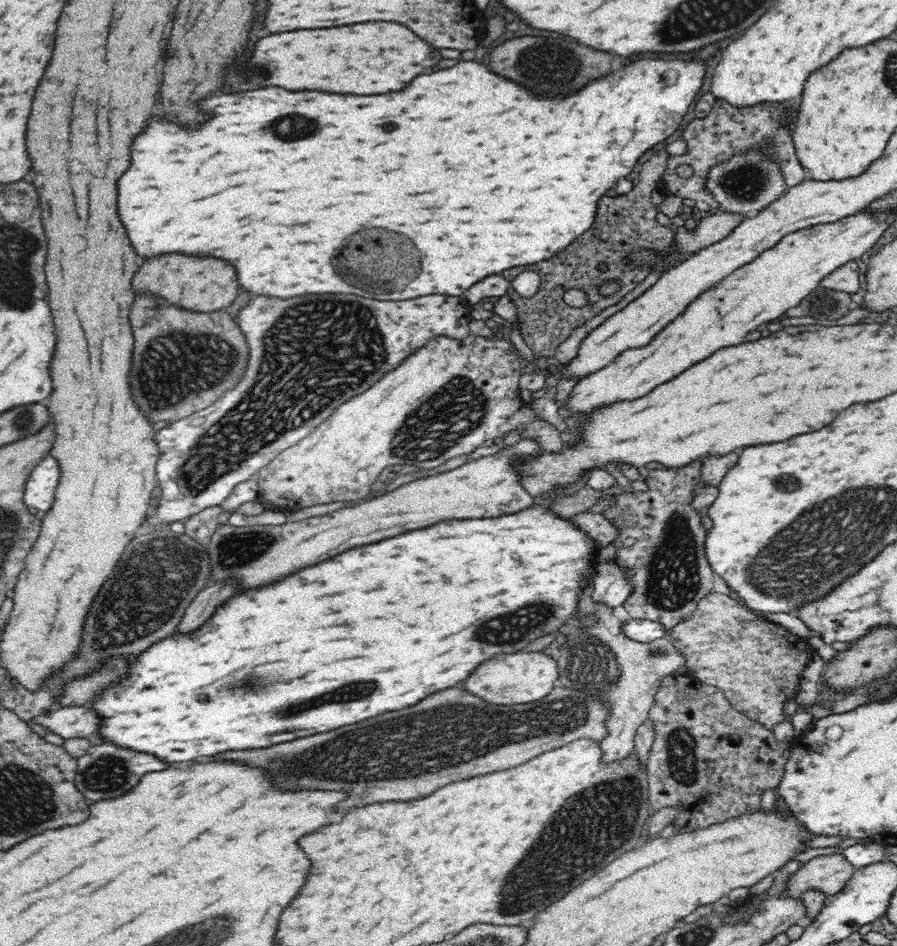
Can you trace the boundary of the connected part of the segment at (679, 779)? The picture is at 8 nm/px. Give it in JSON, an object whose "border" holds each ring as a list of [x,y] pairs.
{"border":[[[674,673],[662,681],[660,688],[658,688],[655,694],[654,702],[649,712],[649,718],[654,724],[655,732],[652,752],[650,752],[650,757],[648,757],[649,802],[652,813],[658,812],[658,810],[664,810],[664,808],[679,810],[672,822],[675,825],[674,834],[692,832],[701,828],[706,828],[714,823],[724,822],[725,820],[742,814],[748,814],[748,812],[756,812],[756,810],[762,809],[763,802],[762,799],[760,799],[761,792],[777,788],[784,775],[785,765],[792,755],[790,743],[786,744],[786,742],[779,742],[776,740],[774,733],[770,731],[770,729],[764,727],[762,723],[748,718],[748,715],[744,715],[744,713],[732,707],[732,703],[726,700],[726,697],[718,688],[702,683],[702,681],[698,680],[696,675],[692,673],[683,675]]]}

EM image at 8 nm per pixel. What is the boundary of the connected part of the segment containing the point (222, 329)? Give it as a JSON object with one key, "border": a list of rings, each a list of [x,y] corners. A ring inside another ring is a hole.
{"border":[[[152,294],[146,298],[138,296],[130,310],[130,322],[134,330],[134,358],[132,358],[132,394],[140,410],[152,420],[177,421],[190,416],[214,404],[226,390],[234,388],[240,382],[246,366],[248,366],[248,342],[240,332],[234,318],[226,312],[200,314],[178,308],[165,300],[156,300]],[[212,336],[220,336],[222,342],[208,342]]]}

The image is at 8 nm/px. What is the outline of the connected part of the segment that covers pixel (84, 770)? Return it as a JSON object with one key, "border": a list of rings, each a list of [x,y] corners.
{"border":[[[110,744],[92,746],[77,762],[78,770],[73,780],[75,787],[90,800],[106,800],[106,798],[122,796],[124,792],[128,792],[130,788],[138,784],[142,774],[166,768],[166,764],[156,760],[156,756],[150,756],[144,752],[128,752],[124,748],[116,748]]]}

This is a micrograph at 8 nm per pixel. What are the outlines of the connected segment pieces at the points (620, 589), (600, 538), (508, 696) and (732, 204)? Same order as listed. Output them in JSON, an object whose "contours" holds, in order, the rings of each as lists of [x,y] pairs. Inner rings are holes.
{"contours":[[[[615,561],[608,563],[597,563],[594,567],[594,601],[606,603],[613,609],[620,606],[632,594],[632,585],[625,577],[623,568],[615,564]]],[[[580,513],[568,519],[586,533],[598,548],[605,547],[619,536],[618,528],[601,513]]],[[[522,649],[510,654],[502,652],[482,662],[480,668],[476,668],[472,676],[468,676],[468,680],[462,682],[462,688],[486,702],[512,706],[512,704],[531,703],[548,696],[558,685],[558,677],[557,661],[546,655],[544,650],[527,652]]],[[[753,148],[742,154],[734,154],[730,160],[712,166],[710,172],[706,174],[704,187],[720,203],[719,210],[738,213],[742,215],[742,218],[756,216],[787,190],[787,184],[784,182],[777,162],[769,158],[767,154],[753,150]]]]}

